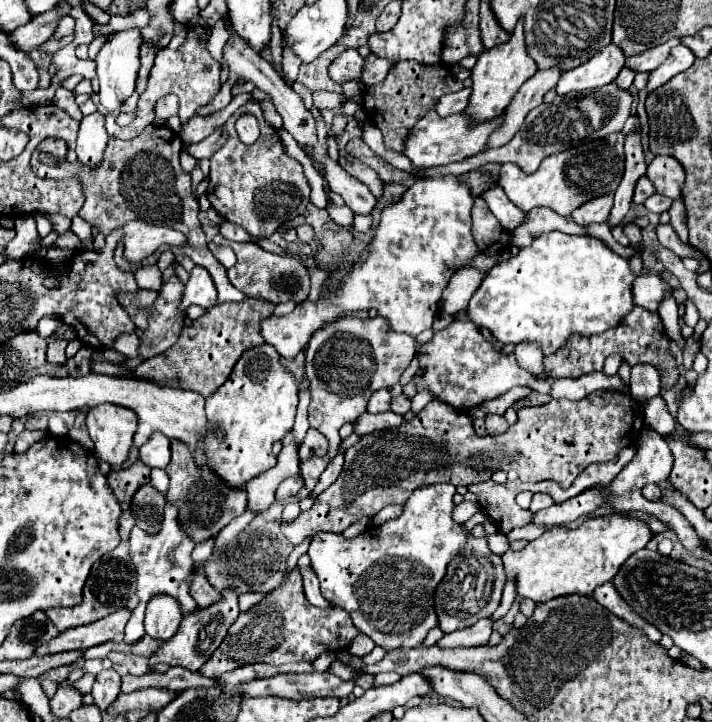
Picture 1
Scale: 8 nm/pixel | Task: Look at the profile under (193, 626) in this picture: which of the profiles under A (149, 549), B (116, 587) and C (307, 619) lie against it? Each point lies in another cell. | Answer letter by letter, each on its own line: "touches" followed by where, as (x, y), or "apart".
A: touches (192, 611)
B: apart
C: touches (222, 641)

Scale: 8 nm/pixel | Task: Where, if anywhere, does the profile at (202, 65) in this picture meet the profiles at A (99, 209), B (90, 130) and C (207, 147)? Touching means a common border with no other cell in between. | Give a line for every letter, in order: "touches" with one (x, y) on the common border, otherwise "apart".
A: touches (137, 135)
B: touches (105, 126)
C: apart

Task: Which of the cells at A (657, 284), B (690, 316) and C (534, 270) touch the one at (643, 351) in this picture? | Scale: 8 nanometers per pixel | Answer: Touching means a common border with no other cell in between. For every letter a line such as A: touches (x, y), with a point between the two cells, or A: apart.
A: touches (646, 309)
B: apart
C: touches (592, 334)

